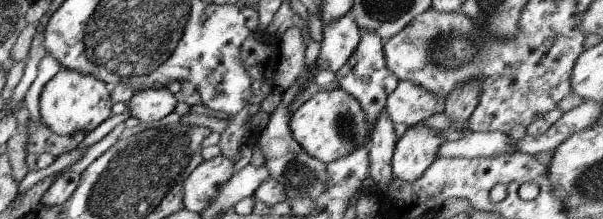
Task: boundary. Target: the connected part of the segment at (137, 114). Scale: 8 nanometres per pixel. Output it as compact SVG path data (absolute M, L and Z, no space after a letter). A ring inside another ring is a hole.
M164 88L140 89L127 101L129 117L142 123L158 121L172 112L176 105L174 96Z

